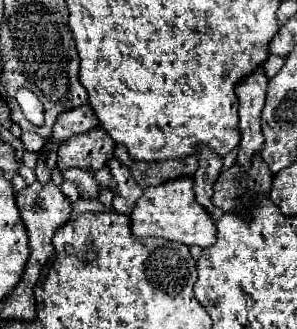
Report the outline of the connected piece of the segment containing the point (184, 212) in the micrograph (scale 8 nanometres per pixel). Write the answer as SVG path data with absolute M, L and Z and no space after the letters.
M190 176L146 188L142 198L136 202L136 208L130 218L132 218L132 234L136 238L164 238L186 246L196 244L200 248L208 248L216 242L216 224L214 220L210 220L208 212L196 202L194 184Z

